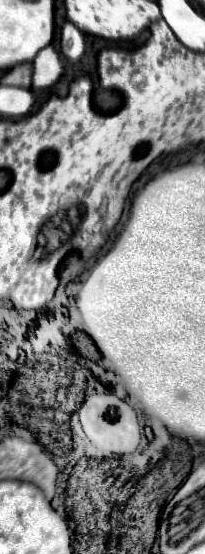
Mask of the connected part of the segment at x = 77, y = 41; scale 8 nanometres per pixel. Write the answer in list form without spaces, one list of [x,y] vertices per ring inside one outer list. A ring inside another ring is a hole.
[[[68,20],[62,26],[60,48],[62,48],[64,58],[68,62],[72,62],[72,64],[78,64],[82,60],[82,56],[84,56],[84,36]]]

